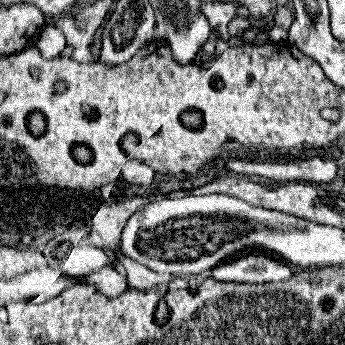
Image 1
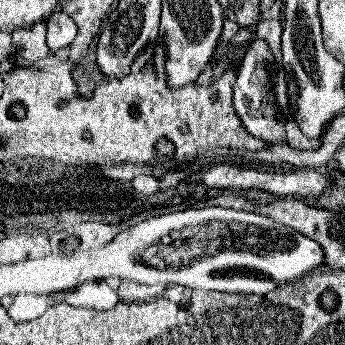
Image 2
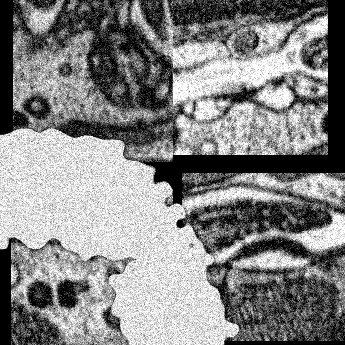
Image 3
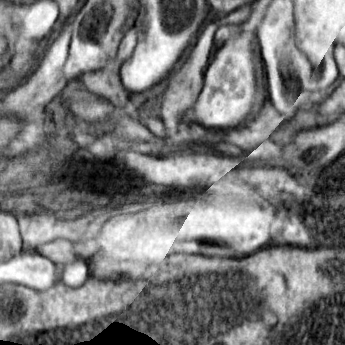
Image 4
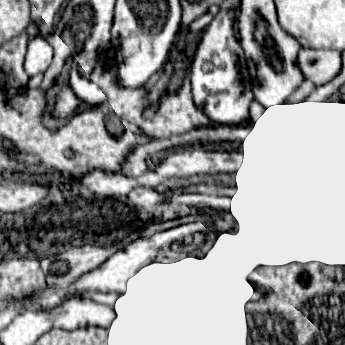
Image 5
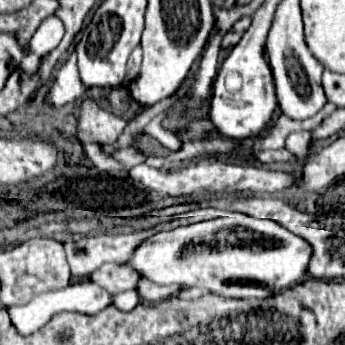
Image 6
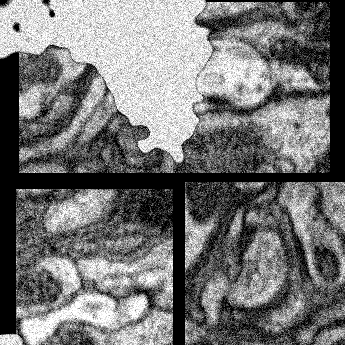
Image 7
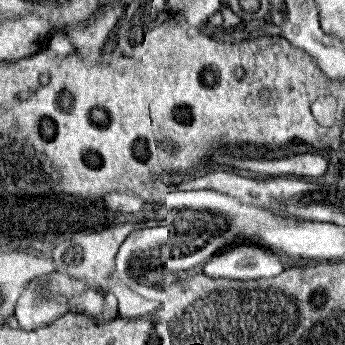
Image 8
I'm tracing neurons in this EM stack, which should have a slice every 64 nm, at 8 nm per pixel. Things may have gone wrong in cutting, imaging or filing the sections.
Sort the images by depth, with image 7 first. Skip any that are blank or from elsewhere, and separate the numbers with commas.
7, 4, 6, 5, 2, 3, 1, 8

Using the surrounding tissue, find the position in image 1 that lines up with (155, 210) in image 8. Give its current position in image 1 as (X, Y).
(165, 181)

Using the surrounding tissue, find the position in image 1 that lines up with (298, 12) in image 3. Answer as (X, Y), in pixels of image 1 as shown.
(135, 201)

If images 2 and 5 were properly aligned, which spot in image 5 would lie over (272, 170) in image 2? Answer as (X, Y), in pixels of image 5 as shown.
(238, 151)

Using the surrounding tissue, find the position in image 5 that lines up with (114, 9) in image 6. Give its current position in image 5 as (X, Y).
(83, 4)

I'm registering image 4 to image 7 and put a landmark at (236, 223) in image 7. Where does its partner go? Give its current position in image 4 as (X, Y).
(206, 38)

